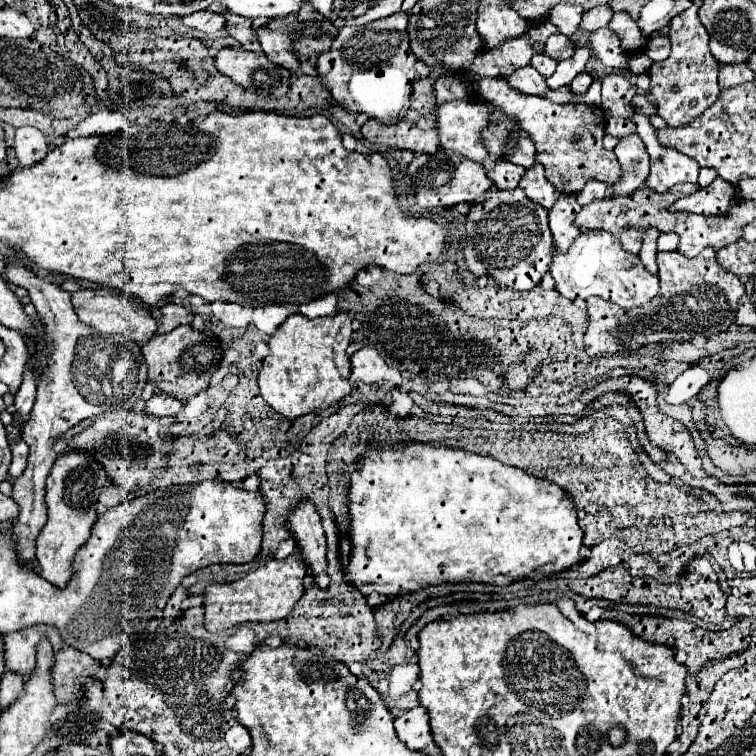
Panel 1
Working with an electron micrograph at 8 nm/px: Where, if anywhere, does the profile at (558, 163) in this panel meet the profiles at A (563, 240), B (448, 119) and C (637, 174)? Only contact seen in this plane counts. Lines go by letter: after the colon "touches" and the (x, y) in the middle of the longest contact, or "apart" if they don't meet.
A: touches (567, 193)
B: touches (487, 102)
C: touches (619, 168)

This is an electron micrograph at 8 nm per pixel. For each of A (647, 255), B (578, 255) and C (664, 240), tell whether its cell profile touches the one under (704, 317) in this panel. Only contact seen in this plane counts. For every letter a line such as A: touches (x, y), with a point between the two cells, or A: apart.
A: touches (657, 264)
B: touches (632, 307)
C: touches (667, 251)

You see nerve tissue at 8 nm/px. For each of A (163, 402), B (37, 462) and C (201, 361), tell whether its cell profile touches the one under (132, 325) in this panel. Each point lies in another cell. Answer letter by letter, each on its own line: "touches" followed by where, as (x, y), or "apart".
A: apart
B: touches (95, 328)
C: touches (149, 340)

